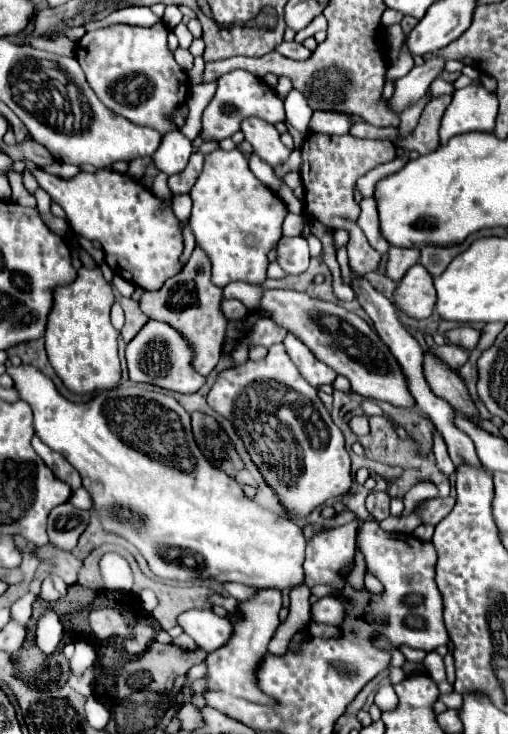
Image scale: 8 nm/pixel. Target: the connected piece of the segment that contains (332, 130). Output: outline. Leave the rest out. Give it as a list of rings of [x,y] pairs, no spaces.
[[[313,112],[307,132],[325,132],[325,134],[345,134],[349,132],[351,120],[347,114],[337,112]]]

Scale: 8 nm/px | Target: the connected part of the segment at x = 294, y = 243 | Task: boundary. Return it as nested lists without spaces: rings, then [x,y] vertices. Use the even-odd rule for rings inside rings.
[[[303,236],[279,240],[277,248],[277,262],[287,274],[301,274],[309,268],[309,246]]]

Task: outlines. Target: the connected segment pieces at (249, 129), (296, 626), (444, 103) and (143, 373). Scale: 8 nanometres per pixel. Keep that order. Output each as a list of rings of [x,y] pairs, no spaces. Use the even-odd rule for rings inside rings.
[[[255,116],[245,118],[241,132],[245,134],[245,140],[253,144],[255,154],[259,154],[269,166],[283,164],[291,154],[291,150],[279,140],[277,128],[273,124],[265,124],[265,120],[257,120]]]
[[[297,586],[289,592],[291,598],[291,606],[289,606],[289,616],[287,620],[277,628],[271,644],[269,644],[269,652],[275,656],[283,656],[287,652],[289,640],[293,638],[293,634],[297,634],[299,630],[305,630],[311,622],[311,602],[309,602],[309,588],[307,586]]]
[[[441,96],[423,108],[417,128],[401,142],[403,150],[417,150],[419,154],[429,154],[439,146],[439,120],[443,118],[445,108],[449,106],[451,96]]]
[[[149,318],[137,336],[127,344],[125,358],[131,382],[147,382],[179,394],[193,394],[205,384],[205,378],[193,368],[193,350],[189,340],[185,340],[185,336],[181,336],[167,322]]]

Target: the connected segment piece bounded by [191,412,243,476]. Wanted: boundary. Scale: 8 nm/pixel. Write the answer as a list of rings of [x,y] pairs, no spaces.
[[[193,412],[191,426],[197,446],[215,468],[221,468],[229,476],[235,476],[243,468],[243,460],[239,458],[233,442],[213,416],[203,412]]]

